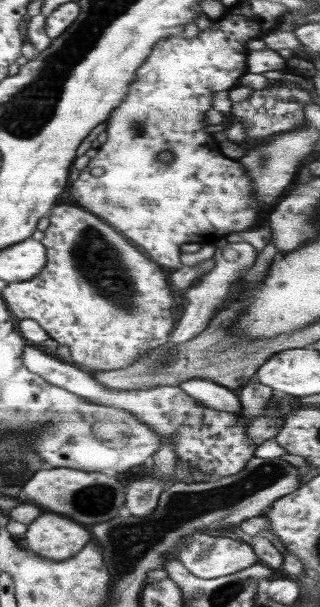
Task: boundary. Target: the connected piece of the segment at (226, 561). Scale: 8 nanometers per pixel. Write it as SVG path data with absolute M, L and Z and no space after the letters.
M195 533L182 536L177 558L192 575L201 577L202 579L224 577L259 562L250 544L230 541L229 538L213 537L209 533Z

